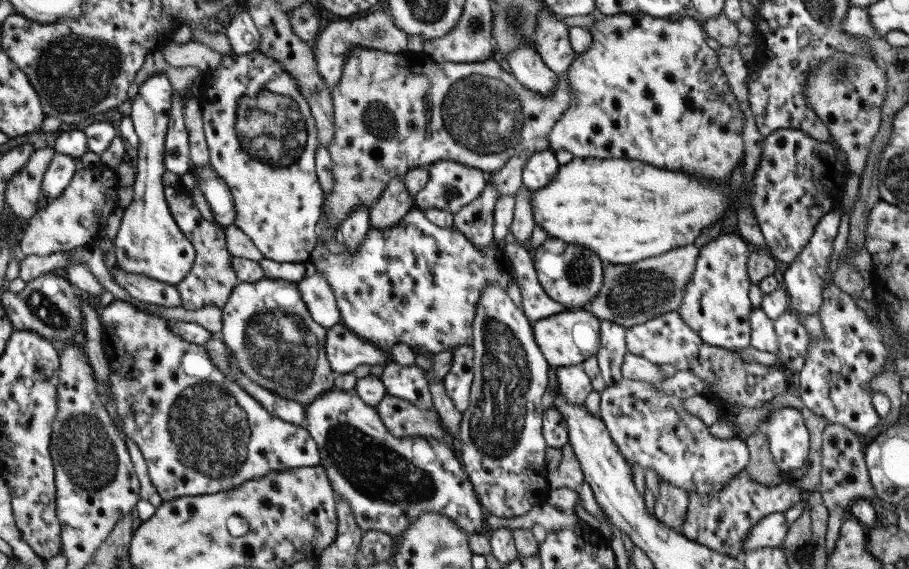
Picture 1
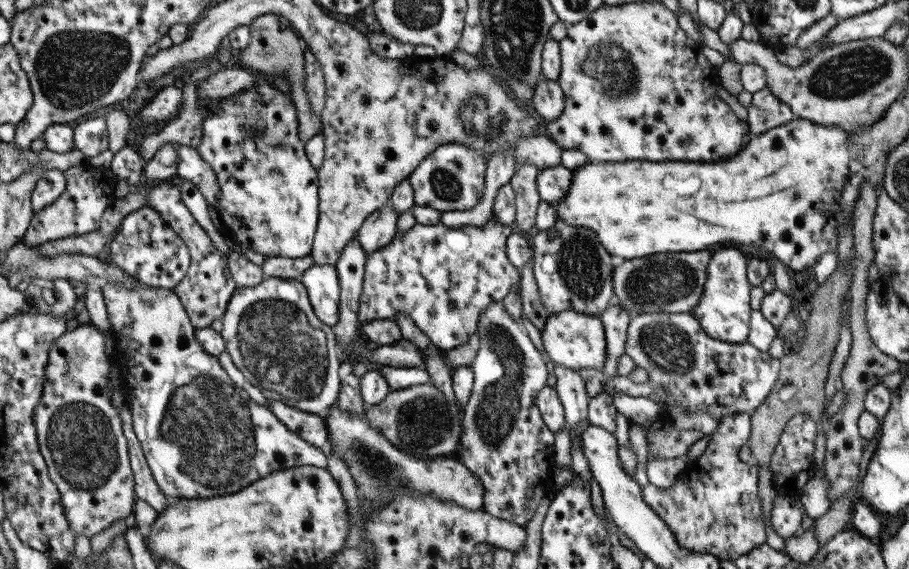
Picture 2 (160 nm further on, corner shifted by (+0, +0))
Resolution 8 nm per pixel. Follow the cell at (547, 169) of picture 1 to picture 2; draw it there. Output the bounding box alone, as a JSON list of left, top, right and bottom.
[536,165,571,203]

